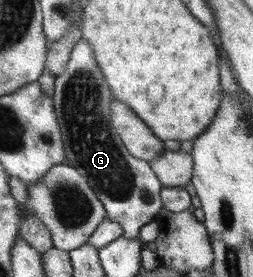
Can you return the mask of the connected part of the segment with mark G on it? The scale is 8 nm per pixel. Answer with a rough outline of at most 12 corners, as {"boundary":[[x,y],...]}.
{"boundary":[[84,38],[52,99],[66,164],[138,240],[163,185],[110,119],[114,98]]}

